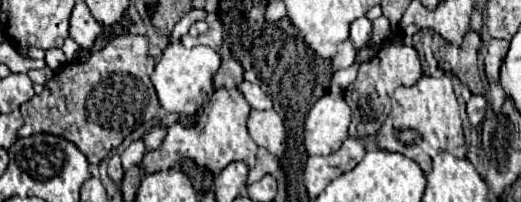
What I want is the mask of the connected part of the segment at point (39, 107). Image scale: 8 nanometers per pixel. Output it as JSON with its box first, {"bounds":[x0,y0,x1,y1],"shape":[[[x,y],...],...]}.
{"bounds":[18,34,160,164],"shape":[[[132,34],[116,36],[88,62],[68,64],[44,84],[44,92],[24,106],[26,116],[18,136],[40,132],[64,136],[80,148],[90,164],[100,164],[130,134],[130,124],[134,130],[134,118],[142,108],[148,108],[148,122],[156,118],[160,104],[150,82],[152,72],[154,58],[148,54],[148,40]]]}

